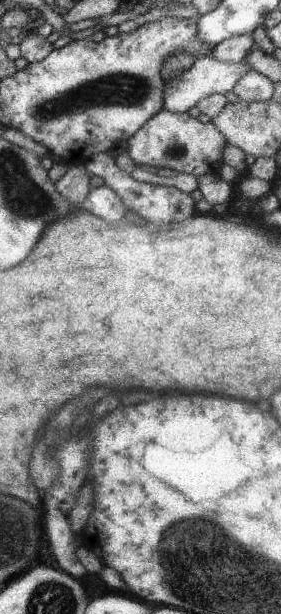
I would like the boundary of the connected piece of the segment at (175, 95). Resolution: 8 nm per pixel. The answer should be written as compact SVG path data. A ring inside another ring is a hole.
M213 56L199 57L190 70L181 74L176 80L166 83L163 109L171 113L187 113L197 105L197 102L202 97L216 93L225 95L231 91L235 87L235 84L252 69L247 57L238 62L219 61Z

